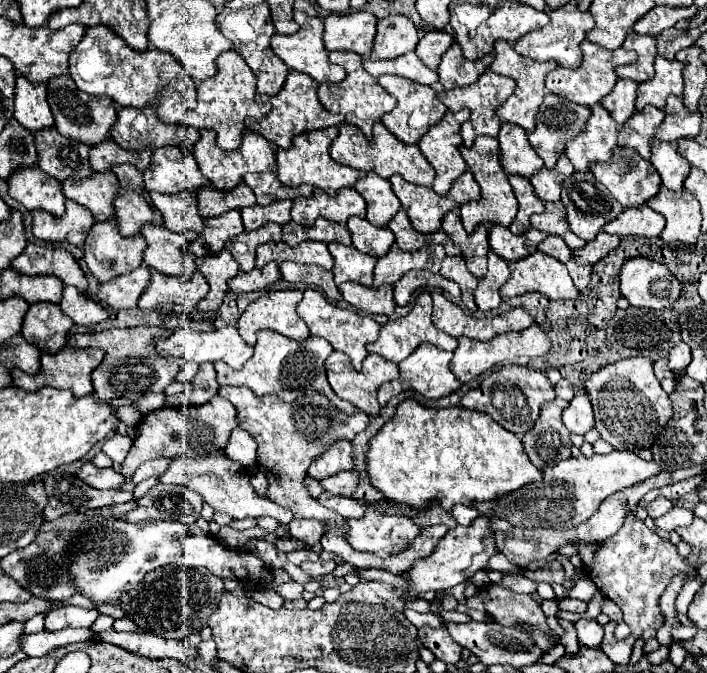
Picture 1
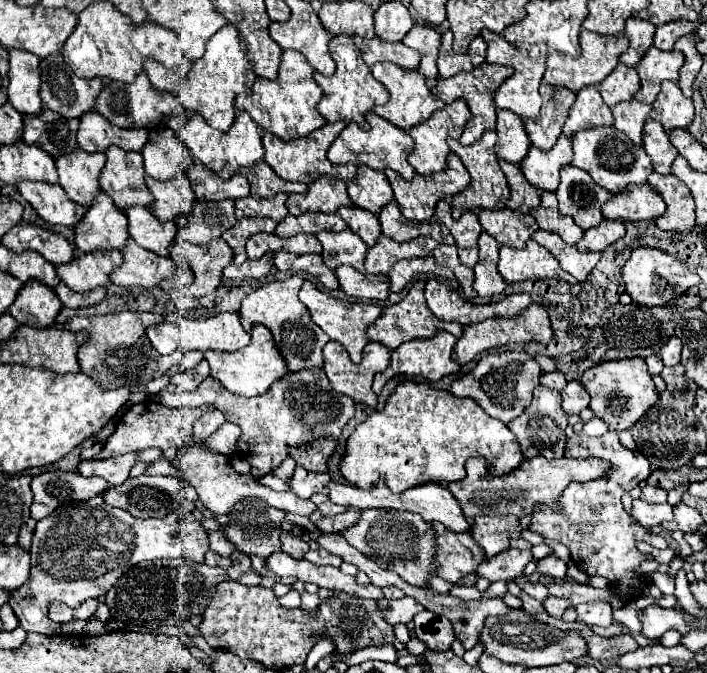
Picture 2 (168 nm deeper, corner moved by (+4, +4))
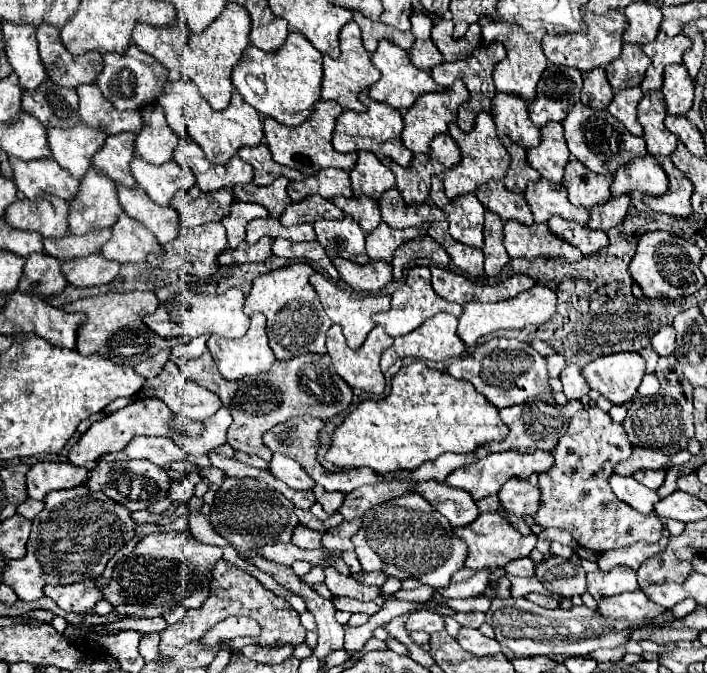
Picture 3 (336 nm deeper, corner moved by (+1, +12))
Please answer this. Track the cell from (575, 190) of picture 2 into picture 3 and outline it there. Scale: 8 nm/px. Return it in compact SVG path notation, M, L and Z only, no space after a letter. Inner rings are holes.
M571 158L565 166L563 186L567 188L569 200L575 206L583 206L587 210L591 210L595 206L603 206L611 198L611 194L609 194L611 182L613 182L613 176L589 172L575 158Z

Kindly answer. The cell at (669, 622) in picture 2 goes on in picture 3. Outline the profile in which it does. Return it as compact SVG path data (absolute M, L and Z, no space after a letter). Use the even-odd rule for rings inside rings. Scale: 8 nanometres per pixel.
M641 588L633 592L623 592L615 598L607 598L599 602L597 612L611 620L627 620L631 624L649 624L657 616L661 616L667 608L655 604Z

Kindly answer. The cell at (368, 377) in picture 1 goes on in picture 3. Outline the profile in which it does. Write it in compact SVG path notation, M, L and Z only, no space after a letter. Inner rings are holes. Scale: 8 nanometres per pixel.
M335 324L329 328L327 332L327 350L329 350L329 356L331 356L331 362L335 366L335 372L351 386L351 388L359 388L359 390L365 390L365 392L371 392L371 394L383 394L383 388L385 388L385 378L379 370L379 360L381 360L381 354L393 344L393 338L387 336L387 332L383 332L383 328L375 326L365 344L359 348L359 350L351 350L345 342L345 336L341 332L341 328Z

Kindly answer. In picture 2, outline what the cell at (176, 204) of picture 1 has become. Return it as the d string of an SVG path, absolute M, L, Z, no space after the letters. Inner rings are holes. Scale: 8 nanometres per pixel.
M180 172L164 182L146 176L146 186L154 198L150 204L150 212L160 222L178 220L180 216L188 216L192 212L194 192L186 172Z

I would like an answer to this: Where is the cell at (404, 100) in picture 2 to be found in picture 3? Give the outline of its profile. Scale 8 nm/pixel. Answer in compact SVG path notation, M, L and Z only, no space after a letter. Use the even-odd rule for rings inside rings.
M381 42L379 48L375 50L375 54L371 56L375 68L379 68L381 72L381 80L369 88L369 96L377 102L385 102L389 106L393 106L399 112L405 112L407 108L411 108L415 104L415 100L427 92L443 92L445 88L439 88L439 84L435 84L435 80L431 80L431 76L419 68L415 68L409 60L409 52L393 46L391 42Z

